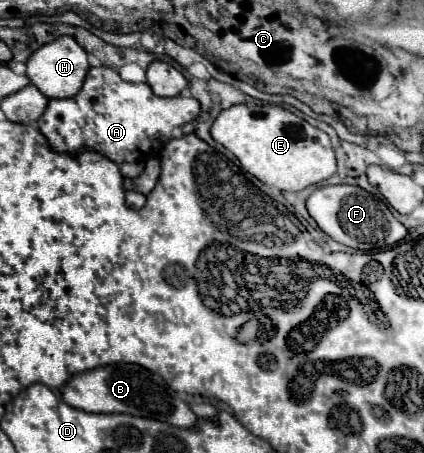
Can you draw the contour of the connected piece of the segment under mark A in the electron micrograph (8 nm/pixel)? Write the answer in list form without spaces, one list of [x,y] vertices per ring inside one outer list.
[[[91,68],[77,96],[67,100],[49,100],[45,114],[37,120],[39,132],[59,154],[79,156],[83,150],[93,150],[115,164],[145,162],[167,144],[171,130],[195,120],[199,102],[195,98],[173,96],[159,98],[147,84],[125,82],[115,68]]]

